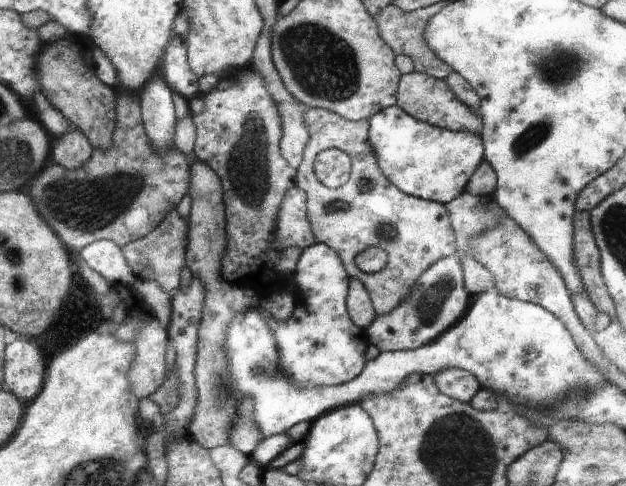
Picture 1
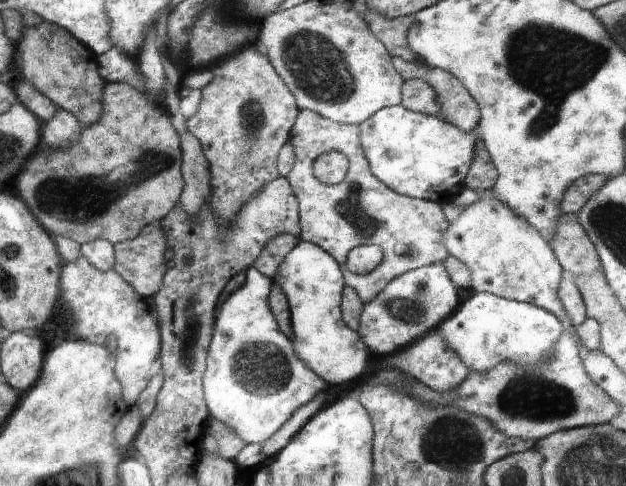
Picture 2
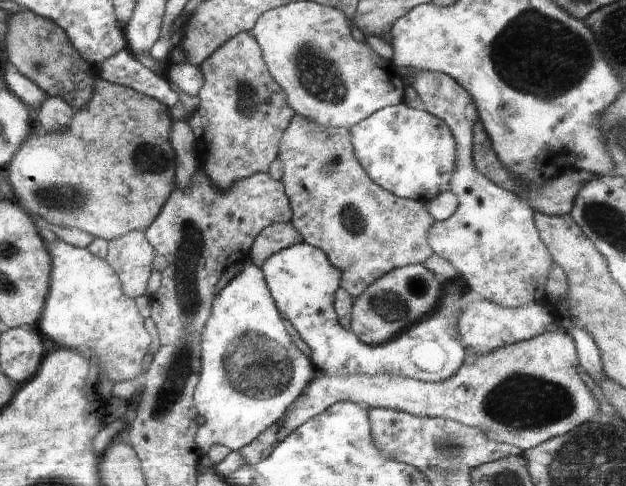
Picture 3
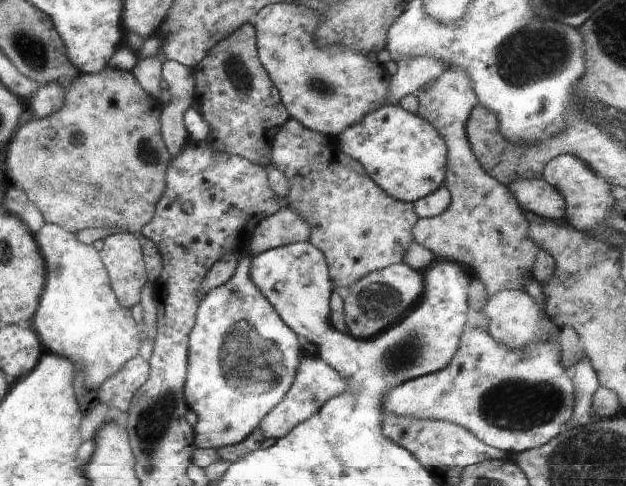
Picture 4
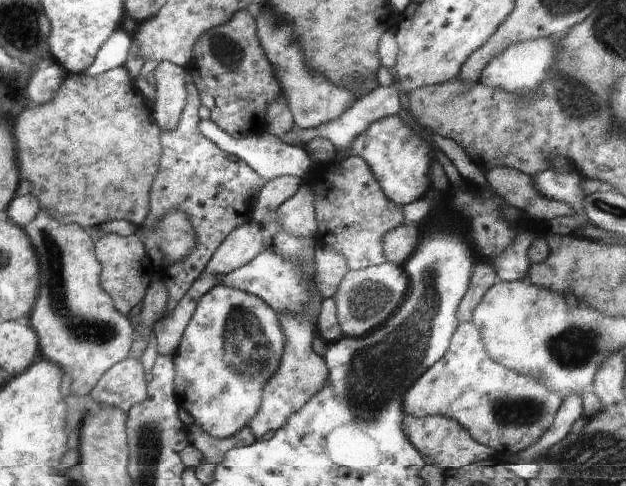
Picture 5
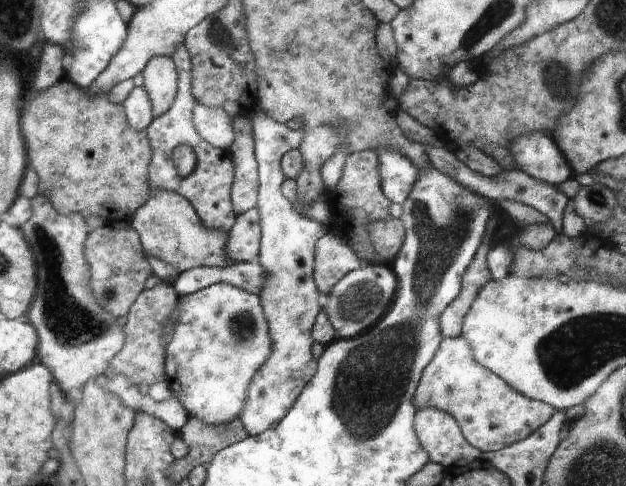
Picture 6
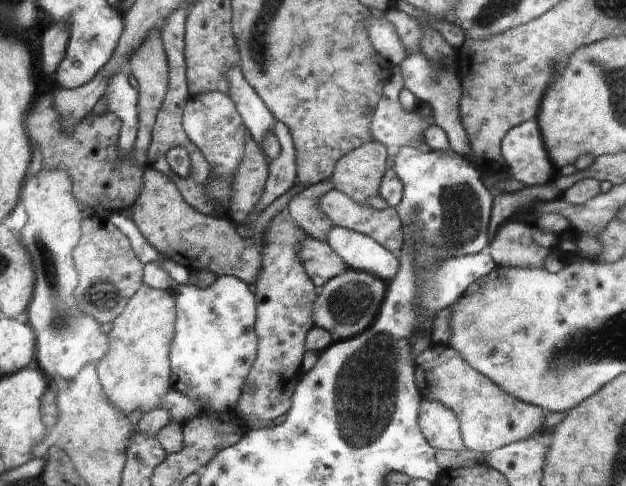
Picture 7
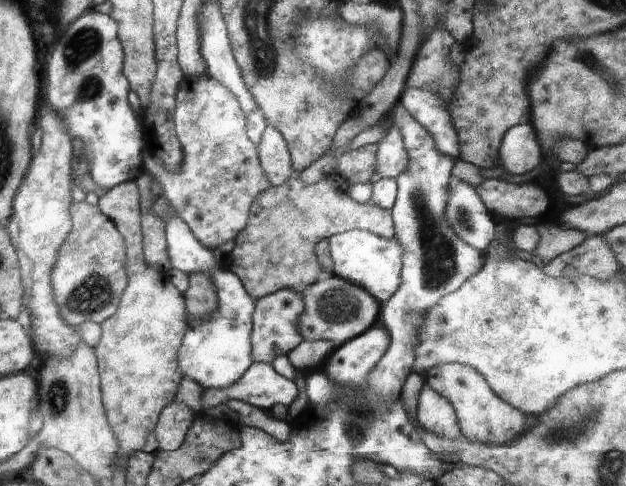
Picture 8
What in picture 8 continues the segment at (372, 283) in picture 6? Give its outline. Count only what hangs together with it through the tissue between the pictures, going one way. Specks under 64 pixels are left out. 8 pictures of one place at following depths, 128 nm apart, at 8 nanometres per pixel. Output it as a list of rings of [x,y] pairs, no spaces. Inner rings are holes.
[[[323,276],[302,293],[304,312],[296,322],[296,330],[302,340],[328,340],[337,347],[364,334],[380,318],[382,304],[370,296],[362,286],[338,278]]]

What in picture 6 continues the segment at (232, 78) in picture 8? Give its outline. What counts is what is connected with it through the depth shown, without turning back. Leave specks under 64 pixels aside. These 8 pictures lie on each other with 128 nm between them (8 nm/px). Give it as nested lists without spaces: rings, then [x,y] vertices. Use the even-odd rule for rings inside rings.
[[[260,108],[249,117],[252,122],[259,182],[256,208],[261,237],[258,260],[268,274],[266,286],[259,296],[272,338],[272,352],[262,368],[254,374],[247,389],[246,406],[243,406],[240,416],[249,435],[257,437],[270,429],[274,422],[280,422],[284,418],[306,383],[316,374],[316,360],[312,356],[312,327],[322,310],[324,297],[316,288],[313,270],[315,246],[318,240],[328,235],[328,226],[304,217],[281,191],[285,180],[280,166],[281,158],[289,150],[298,150],[304,140],[304,130],[292,130],[286,124],[276,122]]]

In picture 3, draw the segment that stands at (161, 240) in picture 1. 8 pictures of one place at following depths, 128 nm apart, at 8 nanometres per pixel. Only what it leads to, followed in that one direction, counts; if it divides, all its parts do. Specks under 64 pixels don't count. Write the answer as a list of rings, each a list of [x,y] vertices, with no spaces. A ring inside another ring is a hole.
[[[130,231],[126,236],[107,241],[107,248],[105,261],[116,272],[125,296],[135,299],[146,294],[157,251],[146,240],[144,231]]]

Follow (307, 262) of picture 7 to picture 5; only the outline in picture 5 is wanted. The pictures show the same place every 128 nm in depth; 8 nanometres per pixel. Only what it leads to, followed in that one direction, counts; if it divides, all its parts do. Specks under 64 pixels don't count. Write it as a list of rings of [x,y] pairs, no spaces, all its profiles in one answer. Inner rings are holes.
[[[317,245],[316,249],[317,271],[314,272],[316,290],[322,299],[334,298],[338,284],[349,271],[346,260],[334,253],[331,249],[322,249]]]

